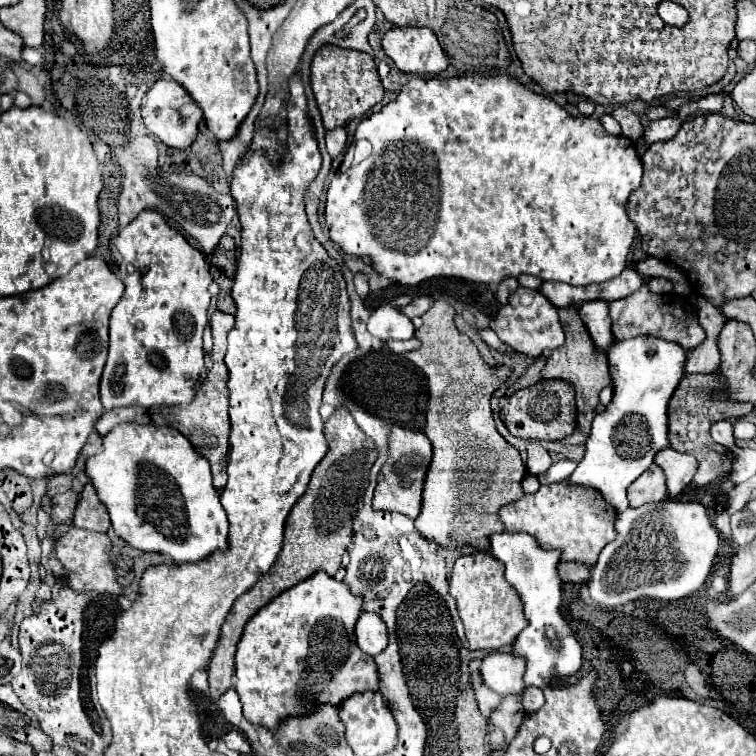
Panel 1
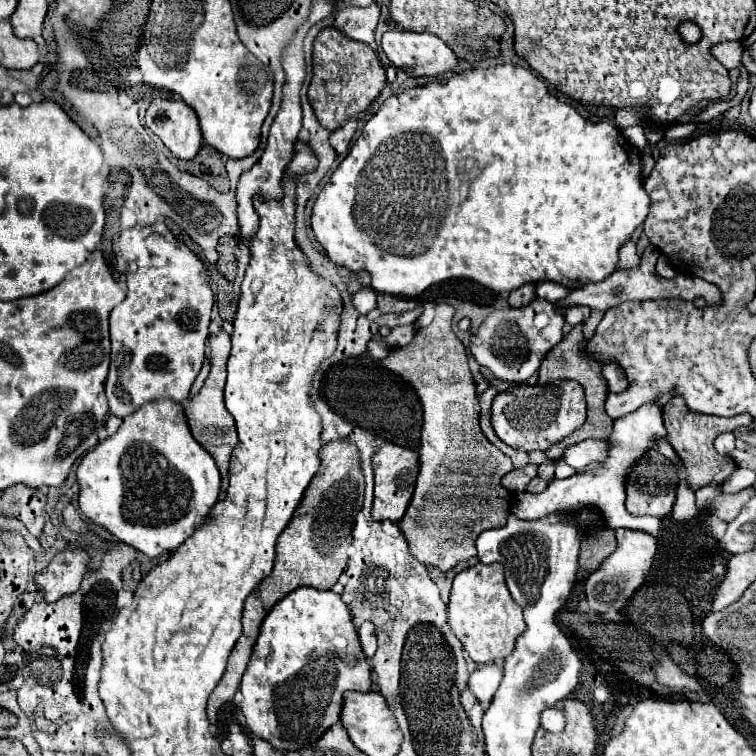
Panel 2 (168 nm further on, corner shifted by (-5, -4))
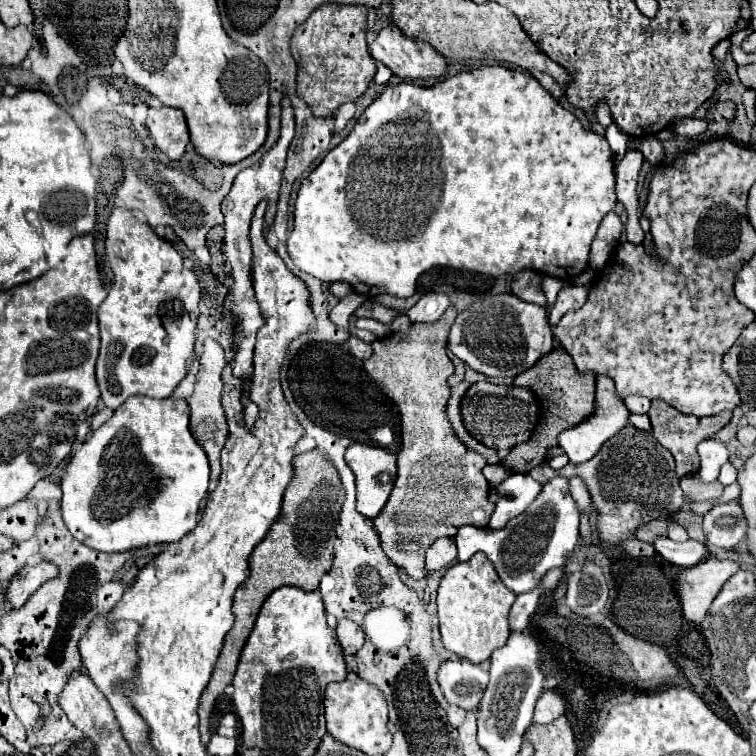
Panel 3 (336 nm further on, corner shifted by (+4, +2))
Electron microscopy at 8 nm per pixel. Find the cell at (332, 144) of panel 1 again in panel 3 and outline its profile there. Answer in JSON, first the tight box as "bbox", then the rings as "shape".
{"bbox":[334,102,356,132],"shape":[[[354,102],[342,104],[342,106],[336,110],[336,114],[334,114],[334,122],[336,122],[334,132],[342,132],[342,130],[346,128],[346,124],[348,124],[348,122],[354,118],[354,112],[356,112]]]}

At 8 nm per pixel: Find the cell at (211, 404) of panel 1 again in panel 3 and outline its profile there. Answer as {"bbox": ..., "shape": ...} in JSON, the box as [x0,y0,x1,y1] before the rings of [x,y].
{"bbox":[188,340,228,488],"shape":[[[208,340],[204,344],[204,352],[200,356],[200,370],[196,374],[196,386],[194,386],[194,394],[188,398],[188,406],[190,406],[190,432],[196,438],[196,442],[204,448],[208,460],[210,460],[210,482],[212,488],[220,478],[220,450],[228,438],[228,426],[226,426],[226,418],[224,418],[224,410],[220,404],[220,392],[222,392],[222,380],[220,380],[220,372],[226,366],[226,358],[224,358],[224,350],[216,340]]]}

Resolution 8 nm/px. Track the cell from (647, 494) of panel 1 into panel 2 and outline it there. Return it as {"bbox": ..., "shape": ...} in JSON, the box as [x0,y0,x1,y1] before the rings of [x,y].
{"bbox":[627,450,679,518],"shape":[[[647,450],[647,456],[643,456],[639,462],[635,462],[629,478],[627,478],[627,512],[633,516],[659,516],[665,518],[671,514],[673,502],[675,502],[675,492],[679,486],[679,466],[673,464],[669,458],[663,458],[655,450]]]}

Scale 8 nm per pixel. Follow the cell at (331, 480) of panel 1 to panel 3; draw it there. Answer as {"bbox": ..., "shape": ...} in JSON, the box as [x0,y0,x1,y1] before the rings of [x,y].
{"bbox":[198,448,346,744],"shape":[[[316,448],[298,454],[294,458],[294,478],[290,480],[284,492],[280,518],[272,524],[266,538],[254,548],[250,556],[250,576],[234,594],[234,616],[236,616],[234,628],[226,634],[224,648],[220,652],[212,678],[200,696],[198,714],[200,714],[200,734],[204,744],[208,744],[210,740],[208,728],[210,728],[212,706],[216,698],[224,692],[224,688],[232,682],[240,652],[252,632],[252,626],[256,622],[256,616],[264,600],[280,586],[300,586],[304,590],[316,590],[320,578],[330,570],[334,540],[336,540],[336,524],[340,518],[344,498],[346,494],[340,482],[340,474],[336,466],[330,464],[330,460],[322,450]]]}

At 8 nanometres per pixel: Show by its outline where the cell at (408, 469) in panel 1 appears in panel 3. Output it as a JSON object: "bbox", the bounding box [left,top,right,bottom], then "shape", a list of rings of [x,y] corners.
{"bbox":[346,442,398,518],"shape":[[[356,442],[346,450],[346,462],[350,464],[352,472],[356,474],[356,488],[358,488],[356,510],[366,518],[376,518],[380,514],[380,510],[386,506],[390,492],[394,488],[394,482],[396,482],[396,472],[398,472],[396,454],[392,454],[380,446]]]}

